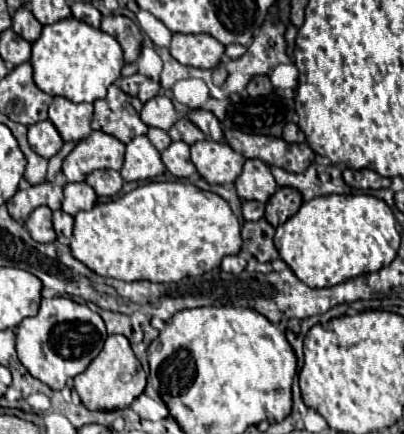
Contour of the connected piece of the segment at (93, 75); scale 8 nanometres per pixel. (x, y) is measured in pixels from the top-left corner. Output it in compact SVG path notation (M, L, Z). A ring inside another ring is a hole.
M67 17L59 23L43 27L41 37L33 43L31 65L35 85L41 91L61 95L73 103L93 103L103 99L103 95L107 95L107 87L121 77L125 61L121 45L115 37L101 29L93 29L75 17Z

